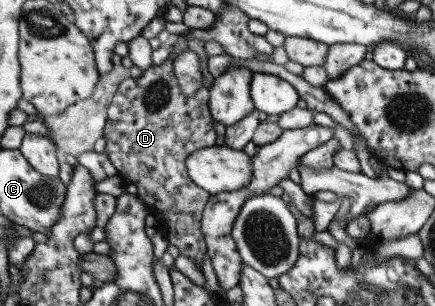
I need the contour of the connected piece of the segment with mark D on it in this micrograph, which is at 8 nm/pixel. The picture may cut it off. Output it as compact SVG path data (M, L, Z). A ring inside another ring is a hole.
M196 41L196 51L194 53L198 55L200 67L204 67L202 69L204 85L200 86L200 89L192 95L185 96L180 91L177 79L173 74L173 61L176 53L171 53L171 51L160 65L151 65L142 71L140 76L136 78L128 77L118 84L107 107L107 118L103 126L103 137L105 139L103 153L108 156L117 171L117 175L143 203L146 214L150 213L158 219L160 230L168 243L177 247L179 255L185 255L193 259L201 271L201 259L206 254L207 249L199 223L204 204L211 195L205 192L204 189L200 189L188 177L185 161L196 150L214 145L216 135L213 130L214 121L207 106L207 89L214 77L207 72L205 63L208 55L202 49L201 41Z

